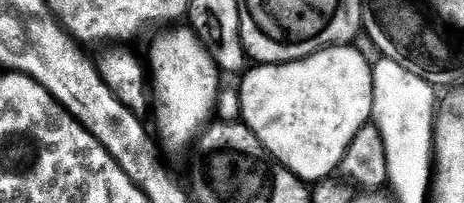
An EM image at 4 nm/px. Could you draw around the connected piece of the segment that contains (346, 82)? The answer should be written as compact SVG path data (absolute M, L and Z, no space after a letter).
M346 45L344 47L326 47L324 51L316 51L313 55L308 55L305 59L300 59L294 63L271 63L268 65L257 65L244 72L241 83L241 115L240 118L259 137L259 141L265 146L270 155L277 162L281 163L291 173L295 173L300 179L304 179L306 184L316 185L323 179L330 178L340 168L343 157L355 141L355 133L363 129L365 124L373 118L373 68L370 60L365 60L365 55L361 51L356 51L356 46Z

